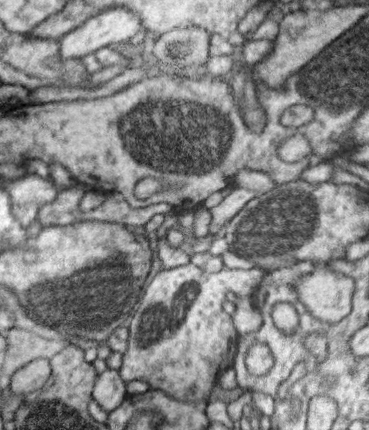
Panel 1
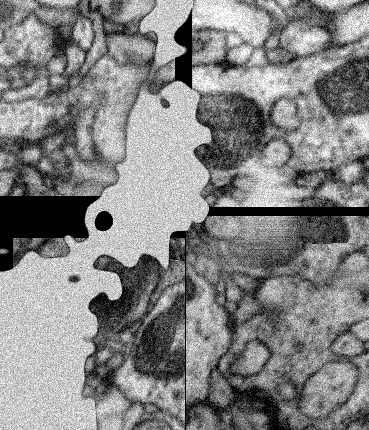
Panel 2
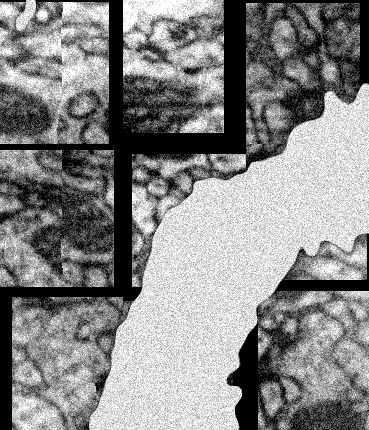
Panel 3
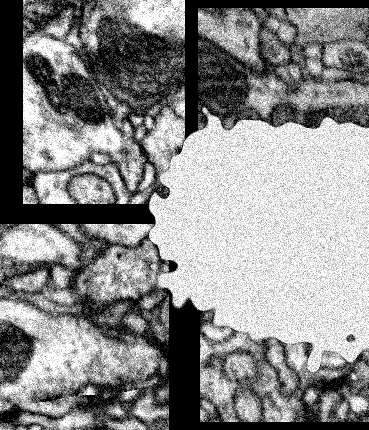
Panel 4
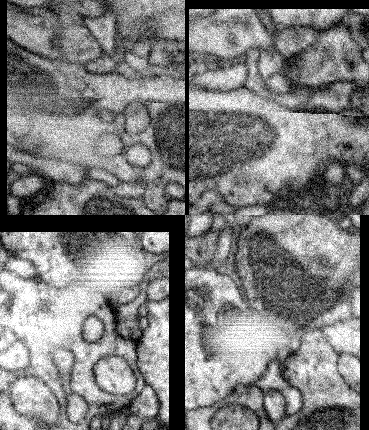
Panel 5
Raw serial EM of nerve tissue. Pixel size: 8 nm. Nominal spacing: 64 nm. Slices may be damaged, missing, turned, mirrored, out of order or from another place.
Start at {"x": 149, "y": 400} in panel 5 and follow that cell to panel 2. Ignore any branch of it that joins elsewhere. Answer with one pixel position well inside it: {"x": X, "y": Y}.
{"x": 220, "y": 392}

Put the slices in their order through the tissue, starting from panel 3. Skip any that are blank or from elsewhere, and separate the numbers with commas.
3, 2, 5, 4, 1

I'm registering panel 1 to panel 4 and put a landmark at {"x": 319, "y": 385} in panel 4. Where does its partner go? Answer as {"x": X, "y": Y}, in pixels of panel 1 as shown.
{"x": 264, "y": 395}

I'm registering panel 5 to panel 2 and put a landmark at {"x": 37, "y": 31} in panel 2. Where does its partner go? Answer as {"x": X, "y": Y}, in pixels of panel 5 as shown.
{"x": 326, "y": 52}

